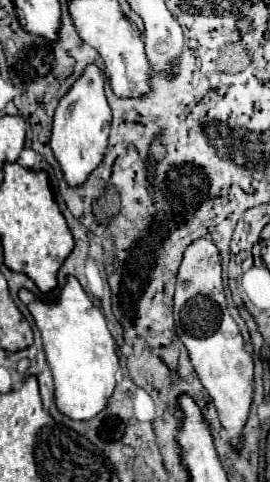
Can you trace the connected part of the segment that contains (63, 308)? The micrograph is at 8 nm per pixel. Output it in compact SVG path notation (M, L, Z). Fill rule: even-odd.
M69 276L55 300L39 298L29 290L19 290L19 298L41 330L43 350L55 380L55 404L59 412L71 420L91 420L107 406L119 370L115 340L107 328L103 312L93 306L79 280L73 276Z

